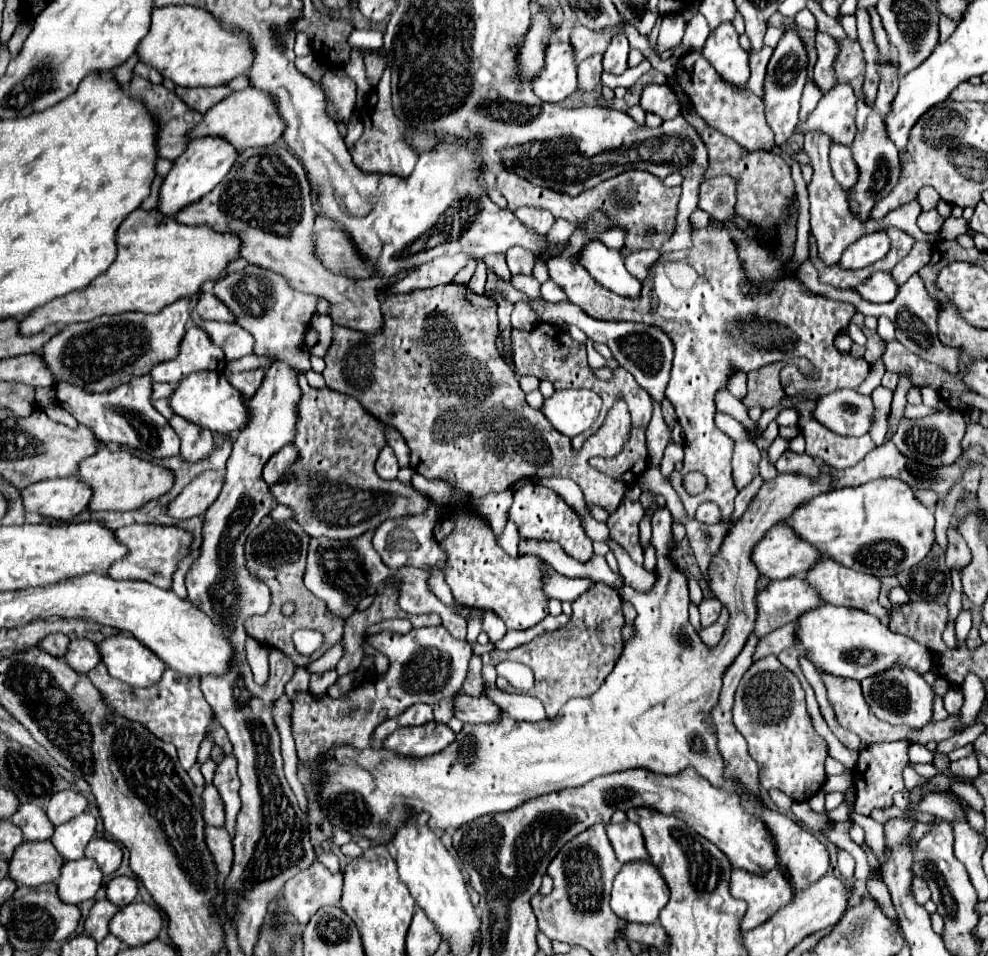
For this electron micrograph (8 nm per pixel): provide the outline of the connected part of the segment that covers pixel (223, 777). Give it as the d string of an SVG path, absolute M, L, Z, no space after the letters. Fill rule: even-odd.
M224 757L224 761L218 765L214 775L214 787L220 791L222 801L226 805L226 823L224 827L234 835L236 827L236 815L240 811L240 797L238 797L238 773L236 773L236 757Z

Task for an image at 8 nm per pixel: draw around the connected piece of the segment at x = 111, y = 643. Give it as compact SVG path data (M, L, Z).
M130 635L106 637L98 647L100 659L114 679L120 679L132 687L150 687L164 673L166 665L150 649L144 649L140 641Z

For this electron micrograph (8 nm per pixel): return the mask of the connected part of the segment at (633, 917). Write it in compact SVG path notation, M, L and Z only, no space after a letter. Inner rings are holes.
M634 861L628 863L620 869L620 873L614 879L614 887L612 887L612 911L624 919L626 923L656 923L660 909L664 909L664 905L668 903L668 887L662 881L660 873L650 865L650 861L642 863L642 861Z

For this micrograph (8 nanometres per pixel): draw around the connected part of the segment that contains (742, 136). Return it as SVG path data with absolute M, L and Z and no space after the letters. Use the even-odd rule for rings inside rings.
M702 49L694 51L694 65L690 71L690 83L684 87L694 111L706 119L706 123L712 129L718 129L720 133L724 133L726 137L734 139L740 147L748 149L748 151L758 151L758 149L766 149L772 151L774 149L774 133L766 123L764 117L764 103L760 97L756 97L754 93L750 93L748 89L734 89L732 85L720 81L720 75L716 75L714 67L702 57Z

